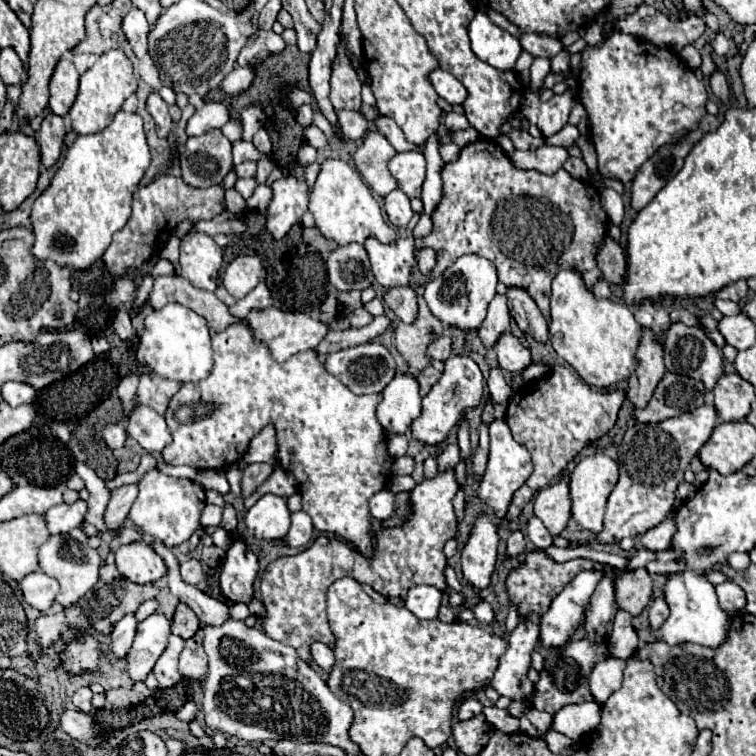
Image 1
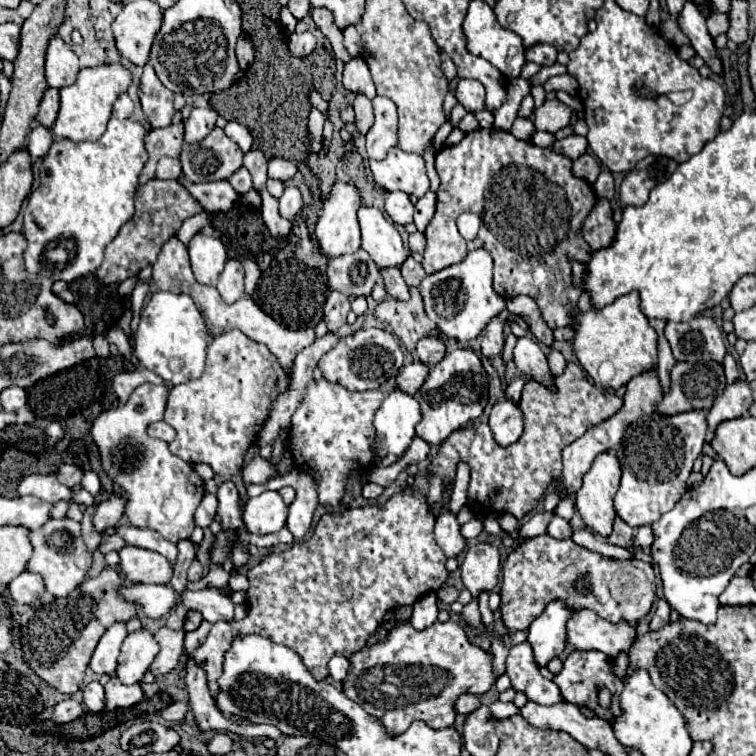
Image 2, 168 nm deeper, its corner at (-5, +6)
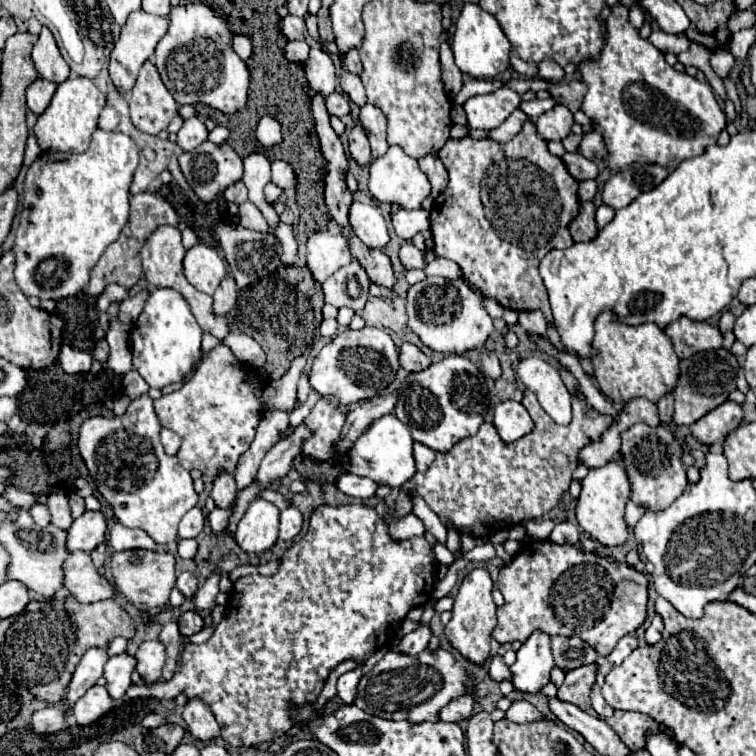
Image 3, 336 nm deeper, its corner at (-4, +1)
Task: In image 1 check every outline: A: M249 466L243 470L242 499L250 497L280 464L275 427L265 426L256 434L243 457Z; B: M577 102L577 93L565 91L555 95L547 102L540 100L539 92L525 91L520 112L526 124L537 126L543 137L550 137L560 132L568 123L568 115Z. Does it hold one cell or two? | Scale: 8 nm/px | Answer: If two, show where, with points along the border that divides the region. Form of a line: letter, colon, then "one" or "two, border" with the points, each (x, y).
A: two, border (248, 464), (265, 462), (273, 467)
B: one

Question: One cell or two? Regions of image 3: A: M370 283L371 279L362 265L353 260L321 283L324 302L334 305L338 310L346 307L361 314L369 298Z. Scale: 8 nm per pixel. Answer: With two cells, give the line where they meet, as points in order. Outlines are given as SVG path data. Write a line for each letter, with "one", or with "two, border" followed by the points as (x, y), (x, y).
A: one

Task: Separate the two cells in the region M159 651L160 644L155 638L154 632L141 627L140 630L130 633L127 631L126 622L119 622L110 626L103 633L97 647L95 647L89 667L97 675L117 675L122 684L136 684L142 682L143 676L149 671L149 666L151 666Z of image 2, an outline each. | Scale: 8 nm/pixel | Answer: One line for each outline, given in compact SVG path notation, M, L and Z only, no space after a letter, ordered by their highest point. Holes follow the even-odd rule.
M126 622L113 624L103 633L89 663L93 672L97 675L114 675L123 642L128 634L130 632L127 631Z
M141 627L128 634L124 640L114 675L117 675L122 684L142 682L159 651L160 644L154 632Z

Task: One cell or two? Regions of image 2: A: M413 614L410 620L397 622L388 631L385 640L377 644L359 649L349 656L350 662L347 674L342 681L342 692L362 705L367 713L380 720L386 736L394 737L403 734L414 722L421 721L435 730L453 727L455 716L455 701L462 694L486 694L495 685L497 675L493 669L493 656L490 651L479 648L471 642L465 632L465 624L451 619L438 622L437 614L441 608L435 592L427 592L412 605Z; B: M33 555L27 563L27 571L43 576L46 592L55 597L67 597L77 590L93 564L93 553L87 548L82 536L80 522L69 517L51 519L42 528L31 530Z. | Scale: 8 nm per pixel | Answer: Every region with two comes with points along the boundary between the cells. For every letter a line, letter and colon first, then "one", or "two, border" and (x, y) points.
A: two, border (410, 620), (417, 628), (427, 627), (436, 621)
B: one

